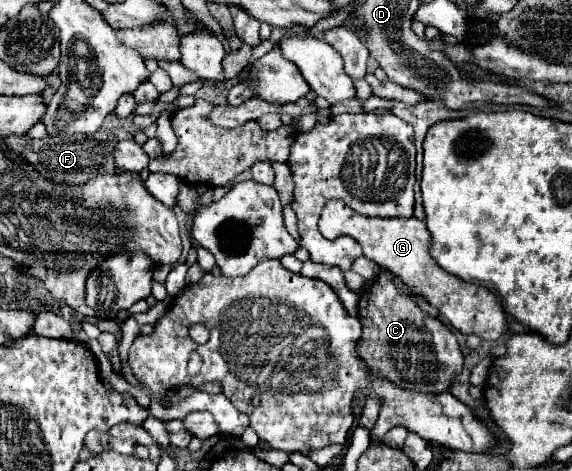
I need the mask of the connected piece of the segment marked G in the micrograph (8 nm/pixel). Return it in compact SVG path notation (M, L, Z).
M328 201L328 205L322 211L322 217L320 217L320 233L326 239L336 239L340 235L354 237L362 245L364 255L368 259L372 259L378 265L400 275L412 291L422 293L450 321L450 325L456 331L460 331L462 335L478 335L484 341L498 341L498 339L506 337L508 315L504 315L502 305L498 303L496 295L490 289L484 289L482 285L460 281L460 277L456 277L456 275L440 269L440 265L436 265L436 259L430 255L432 233L428 233L428 227L424 225L424 221L420 221L416 217L412 217L412 219L362 217L362 215L354 213L342 201Z

